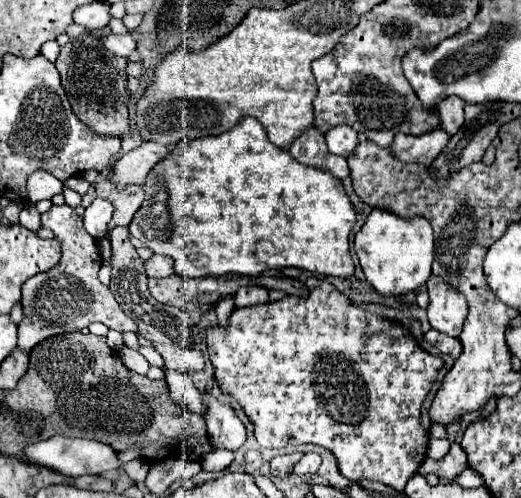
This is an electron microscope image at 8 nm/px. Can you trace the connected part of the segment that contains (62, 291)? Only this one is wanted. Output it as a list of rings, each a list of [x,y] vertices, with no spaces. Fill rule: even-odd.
[[[63,204],[63,206],[51,206],[49,212],[41,214],[41,226],[53,230],[55,240],[61,244],[61,260],[49,272],[35,274],[33,278],[29,278],[23,284],[23,300],[21,300],[21,304],[23,304],[23,320],[19,324],[19,348],[21,348],[21,352],[31,352],[33,346],[37,346],[41,340],[45,340],[49,336],[83,330],[91,322],[101,322],[107,328],[117,330],[117,332],[127,332],[127,330],[129,332],[137,332],[135,320],[129,318],[123,312],[119,302],[113,298],[111,290],[97,280],[97,272],[101,268],[101,254],[97,252],[97,240],[91,234],[87,234],[85,228],[83,228],[83,212],[85,212],[83,206],[75,206],[73,208],[69,204]]]

